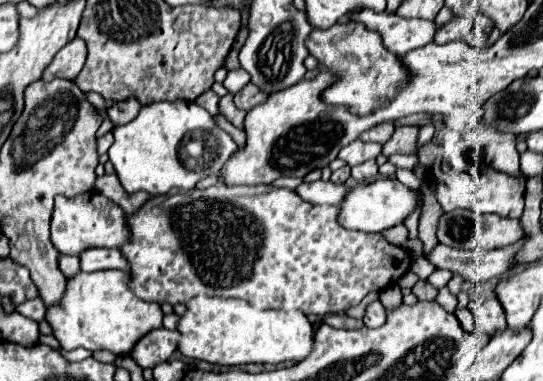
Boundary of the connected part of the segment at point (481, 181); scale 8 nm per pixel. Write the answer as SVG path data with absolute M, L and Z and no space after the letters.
M438 164L438 172L436 176L432 176L432 182L436 184L436 198L444 212L466 208L472 212L496 212L504 218L520 218L524 212L524 192L526 192L524 174L510 176L488 164L468 166L462 172L454 172L446 164Z

